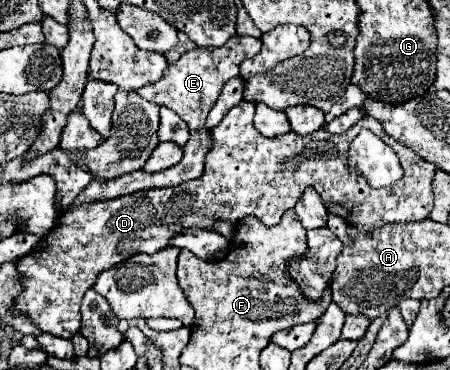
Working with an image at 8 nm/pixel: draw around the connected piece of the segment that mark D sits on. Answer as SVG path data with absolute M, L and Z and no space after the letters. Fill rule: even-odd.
M240 101L224 115L218 123L220 139L216 137L212 153L206 155L206 171L200 179L170 189L146 189L134 195L90 203L88 207L78 207L58 217L48 237L40 239L38 245L18 261L18 271L24 275L24 291L16 297L16 313L28 313L44 333L70 339L80 329L82 297L102 271L136 253L156 253L168 247L184 229L198 227L212 231L218 221L238 223L244 215L254 215L266 227L272 227L286 209L296 205L308 185L320 193L330 213L366 231L384 223L420 221L428 217L432 209L434 163L428 163L386 135L382 125L370 115L364 115L340 135L318 129L304 137L290 131L272 139L256 131L252 117L254 103L250 101ZM362 127L376 133L398 153L404 177L394 185L374 189L366 185L363 176L346 166L348 143Z

